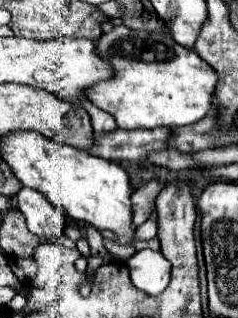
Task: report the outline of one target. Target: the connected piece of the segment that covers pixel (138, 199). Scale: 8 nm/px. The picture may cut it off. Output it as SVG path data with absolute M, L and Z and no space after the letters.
M148 181L140 189L134 191L134 195L132 195L132 221L136 227L142 225L152 215L154 207L156 207L154 201L156 201L160 189L162 189L160 181Z

